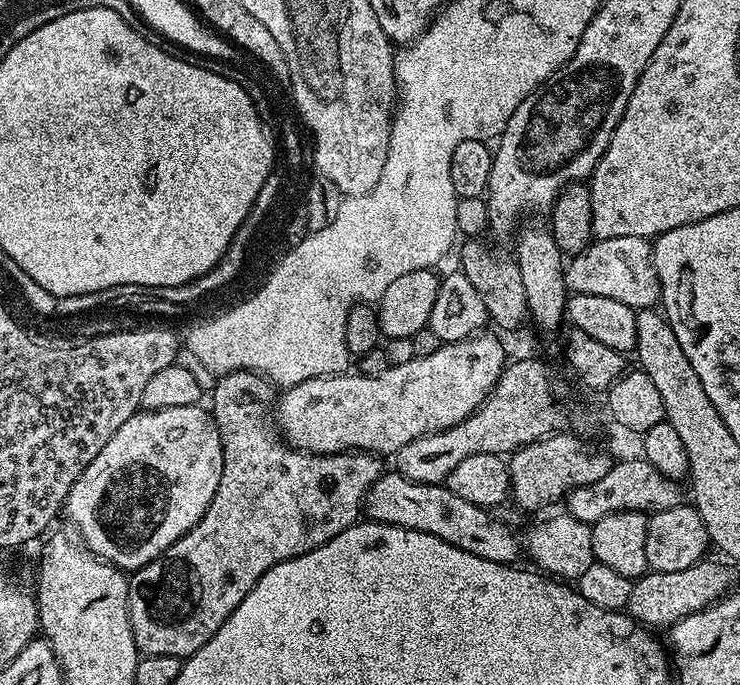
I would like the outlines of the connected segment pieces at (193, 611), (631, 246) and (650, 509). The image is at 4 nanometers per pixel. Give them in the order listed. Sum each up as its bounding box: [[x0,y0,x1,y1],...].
[[128,371,382,658],[564,236,650,309],[566,459,682,526]]

